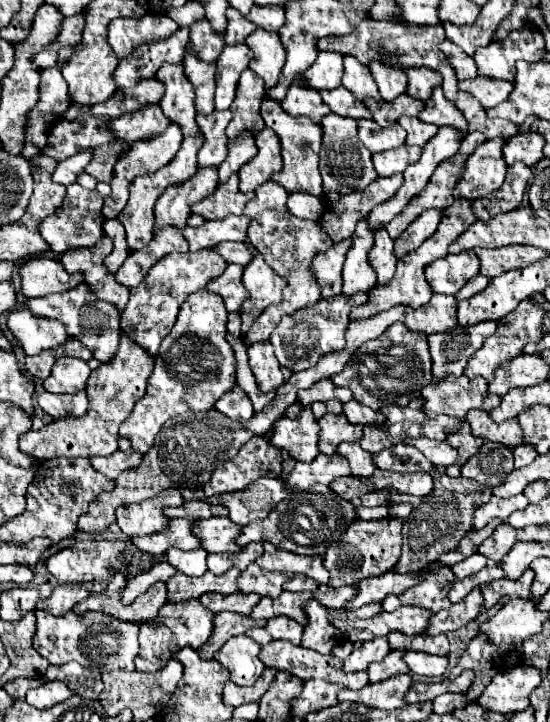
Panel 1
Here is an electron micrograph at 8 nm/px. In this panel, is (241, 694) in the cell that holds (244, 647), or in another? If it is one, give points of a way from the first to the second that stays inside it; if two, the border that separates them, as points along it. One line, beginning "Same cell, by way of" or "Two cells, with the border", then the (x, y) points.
Two cells, with the border (229, 681), (238, 684), (239, 686), (252, 686), (261, 677), (261, 674), (263, 673), (263, 670), (266, 667)

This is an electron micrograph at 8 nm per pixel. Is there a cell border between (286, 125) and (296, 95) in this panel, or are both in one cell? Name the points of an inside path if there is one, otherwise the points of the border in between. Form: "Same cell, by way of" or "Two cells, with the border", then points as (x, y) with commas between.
Two cells, with the border (281, 103), (283, 110), (285, 110), (285, 112), (287, 112), (289, 116), (307, 117), (308, 119), (320, 123)

